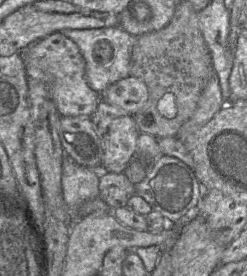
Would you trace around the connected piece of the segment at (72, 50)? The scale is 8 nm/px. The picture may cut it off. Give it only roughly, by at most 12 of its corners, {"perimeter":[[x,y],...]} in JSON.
{"perimeter":[[53,33],[19,52],[61,116],[87,116],[101,94],[78,46]]}

